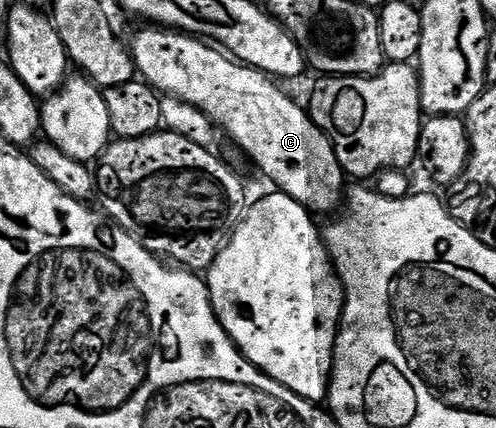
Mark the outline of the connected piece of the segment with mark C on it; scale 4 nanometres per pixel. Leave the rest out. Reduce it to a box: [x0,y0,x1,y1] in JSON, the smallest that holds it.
[129,26,345,214]

